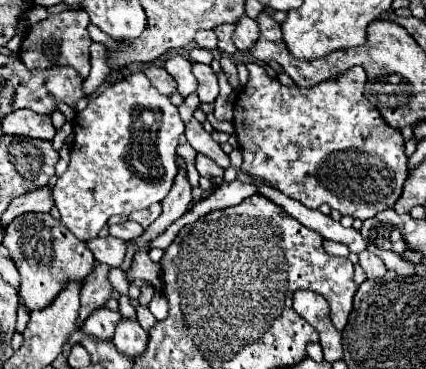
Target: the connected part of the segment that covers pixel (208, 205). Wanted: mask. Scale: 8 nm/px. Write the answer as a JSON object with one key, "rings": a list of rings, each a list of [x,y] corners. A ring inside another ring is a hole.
{"rings":[[[239,181],[223,183],[223,185],[219,185],[209,197],[201,199],[199,203],[195,203],[195,207],[189,209],[189,211],[183,215],[183,221],[185,221],[185,225],[195,223],[199,217],[207,215],[209,211],[223,209],[223,207],[233,207],[233,205],[241,203],[243,199],[251,197],[255,191],[257,191],[255,185],[241,185]]]}

